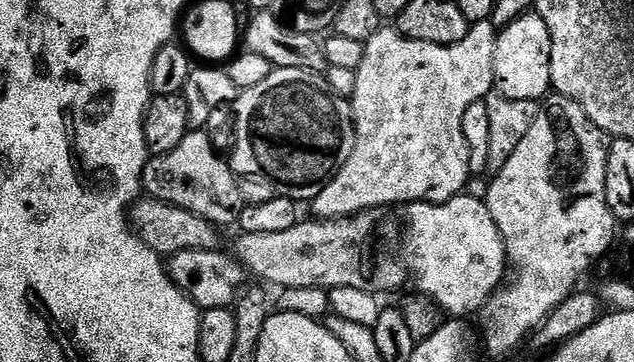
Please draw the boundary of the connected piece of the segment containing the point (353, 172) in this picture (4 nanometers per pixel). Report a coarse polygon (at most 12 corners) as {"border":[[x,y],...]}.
{"border":[[497,29],[365,41],[320,220],[460,195]]}

